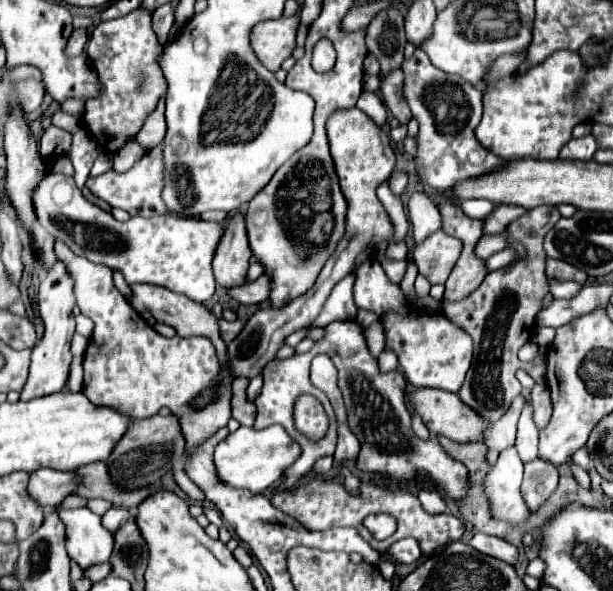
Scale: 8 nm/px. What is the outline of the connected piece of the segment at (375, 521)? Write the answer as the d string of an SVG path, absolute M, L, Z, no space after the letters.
M370 514L370 518L366 518L364 522L362 522L376 538L388 538L388 536L392 536L394 534L394 530L396 530L396 520L394 518L390 518L388 514Z

